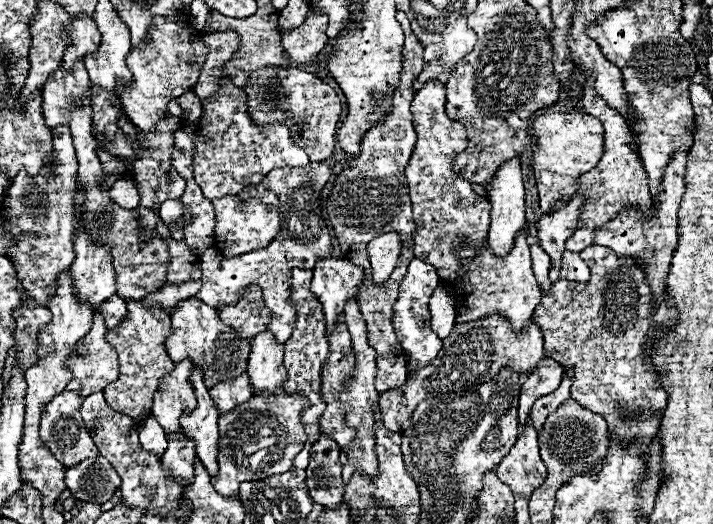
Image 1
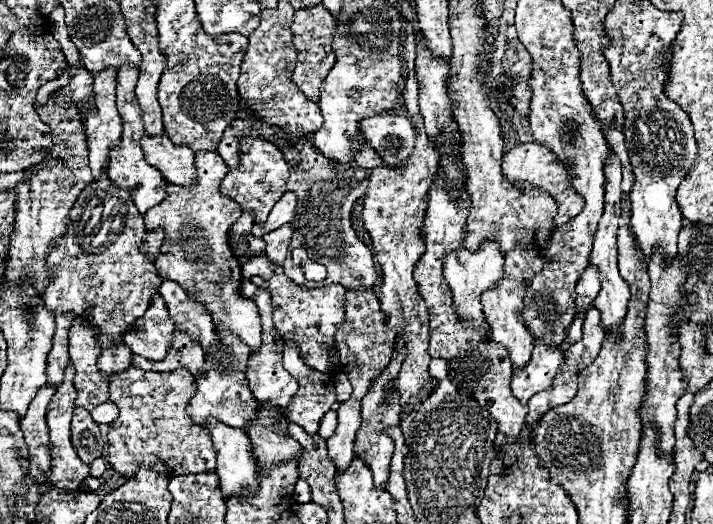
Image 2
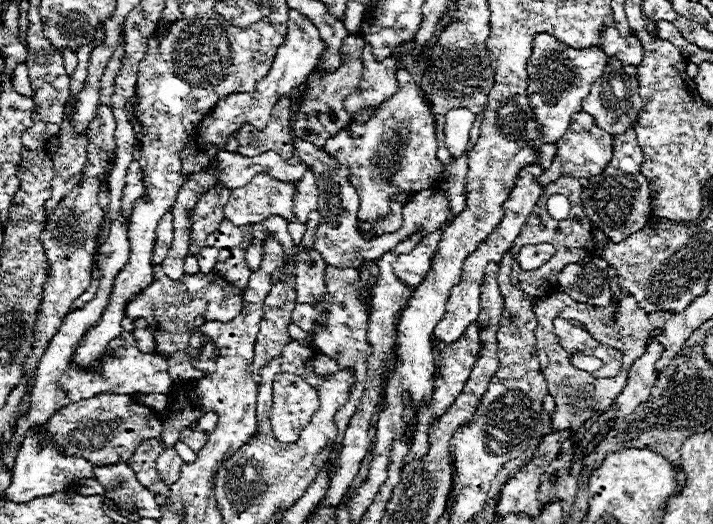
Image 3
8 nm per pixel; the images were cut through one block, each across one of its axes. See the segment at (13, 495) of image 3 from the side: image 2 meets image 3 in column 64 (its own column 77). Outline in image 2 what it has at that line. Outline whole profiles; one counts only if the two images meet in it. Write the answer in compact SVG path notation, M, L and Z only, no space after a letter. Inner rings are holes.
M68 364L68 368L64 370L64 382L56 386L56 392L52 396L52 402L48 406L46 412L46 420L48 420L48 434L50 434L50 458L52 458L52 468L48 470L46 478L54 480L54 486L58 488L66 488L66 490L80 490L80 484L84 478L90 476L90 470L84 462L80 462L76 450L72 448L70 442L70 420L72 420L72 412L74 412L74 398L76 398L76 390L74 390L74 368L72 364Z

